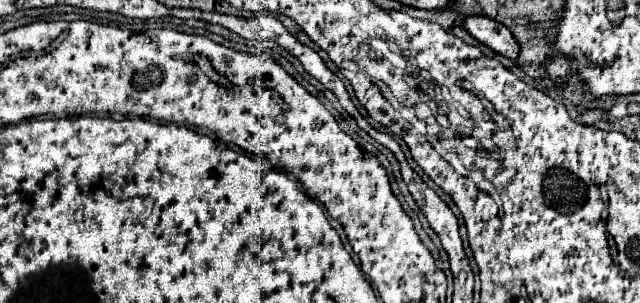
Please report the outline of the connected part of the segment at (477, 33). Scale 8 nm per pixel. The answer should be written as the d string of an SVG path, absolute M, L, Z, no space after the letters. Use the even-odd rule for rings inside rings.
M469 17L465 19L465 29L483 45L491 47L495 53L509 57L509 59L517 59L519 57L519 43L513 37L511 29L507 29L505 25L487 19L487 17Z

